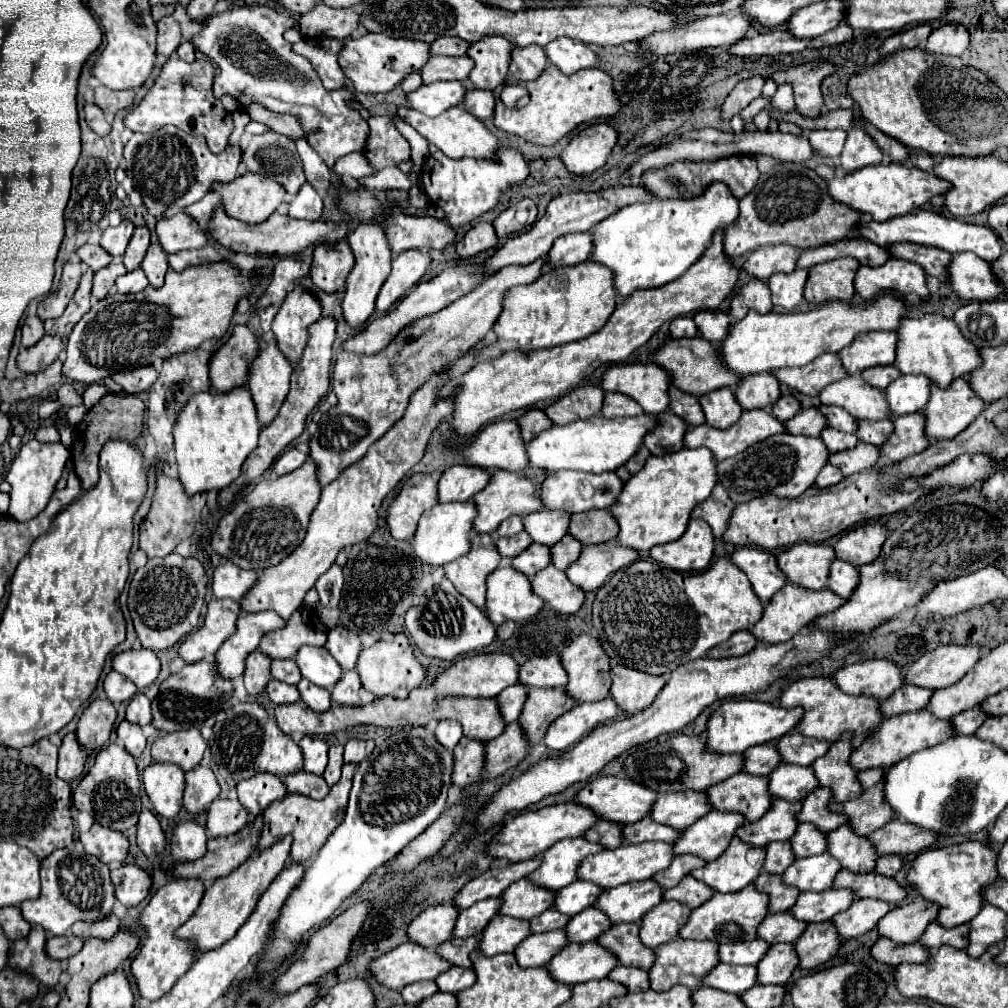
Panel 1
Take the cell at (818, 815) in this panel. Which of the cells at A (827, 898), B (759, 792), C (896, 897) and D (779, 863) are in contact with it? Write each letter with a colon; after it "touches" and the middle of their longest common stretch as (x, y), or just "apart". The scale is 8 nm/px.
A: apart
B: apart
C: apart
D: apart

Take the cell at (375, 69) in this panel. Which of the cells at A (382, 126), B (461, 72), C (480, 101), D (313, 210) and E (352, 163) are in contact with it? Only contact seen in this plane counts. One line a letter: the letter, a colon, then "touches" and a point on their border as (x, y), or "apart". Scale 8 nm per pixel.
A: apart
B: touches (442, 54)
C: apart
D: apart
E: apart

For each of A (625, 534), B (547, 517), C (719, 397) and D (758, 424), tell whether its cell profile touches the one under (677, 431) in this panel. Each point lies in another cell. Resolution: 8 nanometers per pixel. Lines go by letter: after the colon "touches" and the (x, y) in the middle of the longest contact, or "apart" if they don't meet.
A: touches (667, 454)
B: apart
C: apart
D: touches (684, 436)

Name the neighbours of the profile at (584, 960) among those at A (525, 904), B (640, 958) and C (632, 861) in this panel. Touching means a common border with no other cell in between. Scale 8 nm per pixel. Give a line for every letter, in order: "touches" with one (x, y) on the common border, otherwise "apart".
A: apart
B: touches (609, 950)
C: apart

